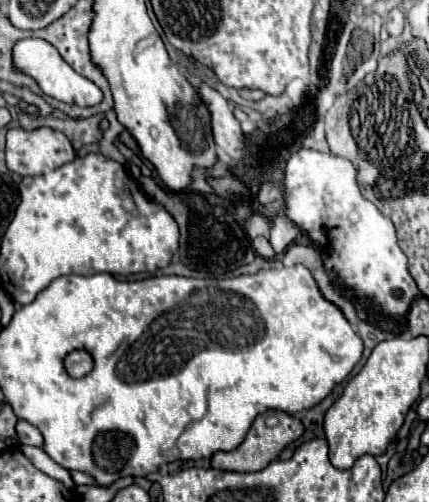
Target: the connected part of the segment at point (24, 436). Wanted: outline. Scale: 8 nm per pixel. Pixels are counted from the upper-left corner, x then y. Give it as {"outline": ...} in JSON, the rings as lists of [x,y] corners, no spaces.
{"outline":[[[27,421],[17,423],[17,435],[19,435],[19,443],[27,443],[27,445],[35,445],[35,443],[43,441],[43,435],[39,433],[39,429],[35,429]]]}

